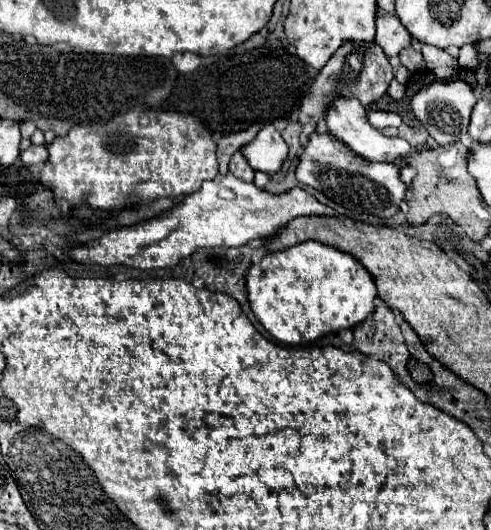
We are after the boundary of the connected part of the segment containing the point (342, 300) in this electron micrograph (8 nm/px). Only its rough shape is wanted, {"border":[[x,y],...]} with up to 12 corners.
{"border":[[318,241],[248,269],[256,319],[302,345],[374,311],[376,283]]}

